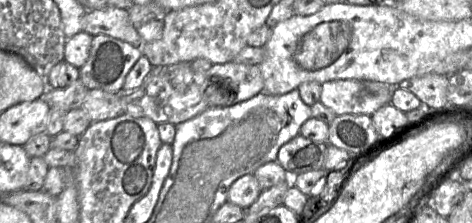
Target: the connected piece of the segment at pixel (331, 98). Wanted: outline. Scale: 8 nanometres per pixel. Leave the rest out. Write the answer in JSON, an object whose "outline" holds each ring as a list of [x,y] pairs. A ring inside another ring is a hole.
{"outline":[[[334,80],[321,85],[319,102],[336,116],[353,114],[371,116],[389,104],[394,87],[377,81]]]}

